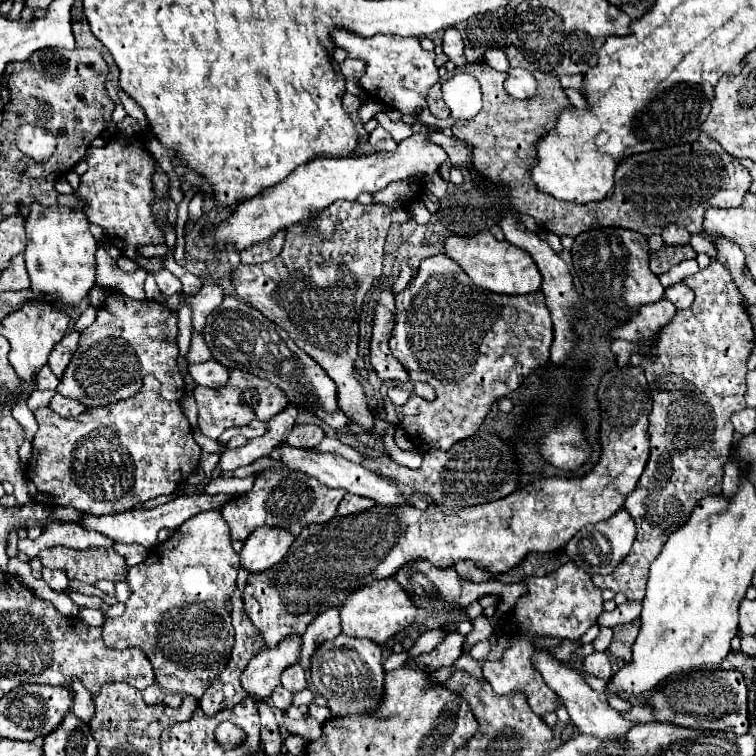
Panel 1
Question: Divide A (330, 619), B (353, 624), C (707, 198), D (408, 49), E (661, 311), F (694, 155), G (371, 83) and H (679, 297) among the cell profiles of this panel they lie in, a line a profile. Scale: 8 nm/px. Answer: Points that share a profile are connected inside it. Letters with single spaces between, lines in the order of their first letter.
A
B
C F
D G
E
H

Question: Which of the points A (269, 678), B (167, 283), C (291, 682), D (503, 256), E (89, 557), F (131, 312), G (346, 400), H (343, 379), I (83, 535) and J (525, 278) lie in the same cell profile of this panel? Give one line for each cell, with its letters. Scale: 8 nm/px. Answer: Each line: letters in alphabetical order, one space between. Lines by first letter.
A
B
C
D J
E
F
G H
I

